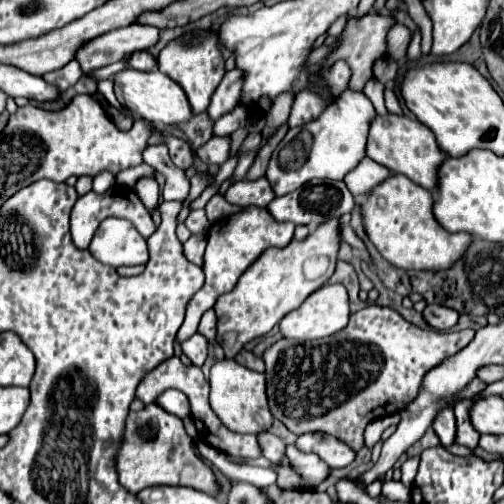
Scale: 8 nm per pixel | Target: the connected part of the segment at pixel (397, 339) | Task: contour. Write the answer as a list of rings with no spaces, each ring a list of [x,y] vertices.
[[[366,304],[362,310],[350,314],[350,322],[344,330],[328,338],[310,342],[298,342],[280,338],[264,350],[262,360],[266,362],[266,394],[268,406],[276,420],[280,420],[290,432],[324,432],[344,440],[356,452],[364,446],[364,430],[368,422],[380,416],[400,414],[408,402],[416,398],[422,376],[440,364],[444,358],[456,354],[474,338],[474,330],[448,330],[438,332],[434,328],[418,328],[416,324],[402,318],[394,308],[380,304]]]

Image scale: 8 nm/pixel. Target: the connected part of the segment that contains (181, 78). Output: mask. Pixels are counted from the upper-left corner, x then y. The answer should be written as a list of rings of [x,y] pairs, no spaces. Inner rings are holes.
[[[186,30],[182,36],[170,40],[160,50],[158,68],[160,68],[160,72],[170,76],[174,82],[178,82],[184,88],[194,114],[204,112],[210,104],[210,96],[214,94],[214,90],[224,74],[224,58],[218,48],[216,32],[212,32],[212,30]]]

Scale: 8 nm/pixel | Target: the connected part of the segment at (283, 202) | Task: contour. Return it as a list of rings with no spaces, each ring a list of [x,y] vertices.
[[[340,180],[340,182],[324,182],[324,184],[306,184],[286,196],[276,196],[270,206],[268,212],[278,220],[278,222],[294,222],[294,224],[306,224],[306,226],[318,226],[322,224],[326,218],[330,216],[342,216],[346,212],[352,212],[356,206],[356,200],[352,196],[352,192],[348,190],[348,186]]]

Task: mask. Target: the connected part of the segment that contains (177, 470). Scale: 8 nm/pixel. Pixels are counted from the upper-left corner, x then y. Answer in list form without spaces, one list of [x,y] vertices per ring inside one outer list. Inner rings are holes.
[[[148,404],[140,412],[130,412],[126,420],[124,444],[116,458],[116,470],[120,484],[134,494],[142,488],[158,484],[192,486],[210,496],[218,496],[222,490],[212,468],[196,454],[182,418],[166,412],[158,404]]]

